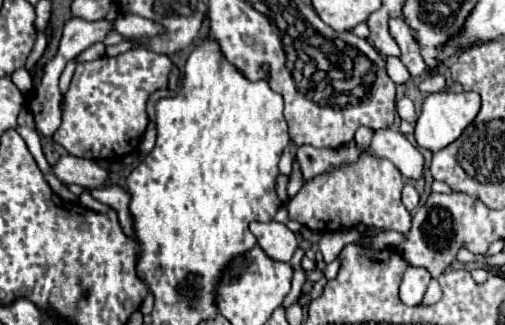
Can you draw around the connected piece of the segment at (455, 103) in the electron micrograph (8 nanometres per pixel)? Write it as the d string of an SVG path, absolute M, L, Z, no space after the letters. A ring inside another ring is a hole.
M438 91L438 93L428 95L422 103L422 113L416 121L416 131L414 131L416 143L432 153L438 153L440 149L448 147L452 141L456 141L462 135L462 131L474 121L478 111L480 111L480 95L474 91L470 93Z

